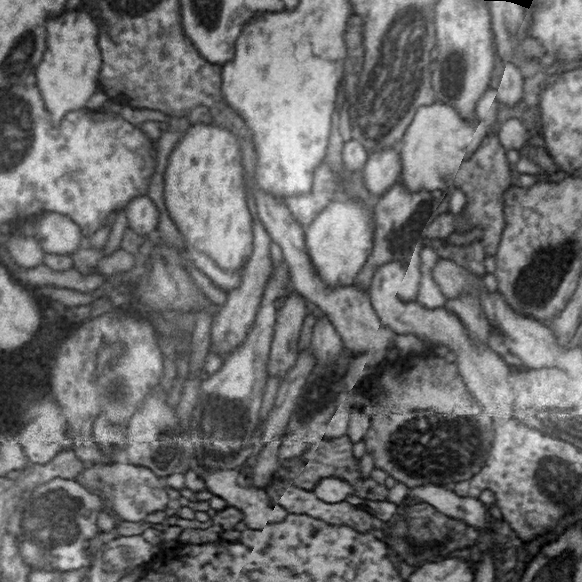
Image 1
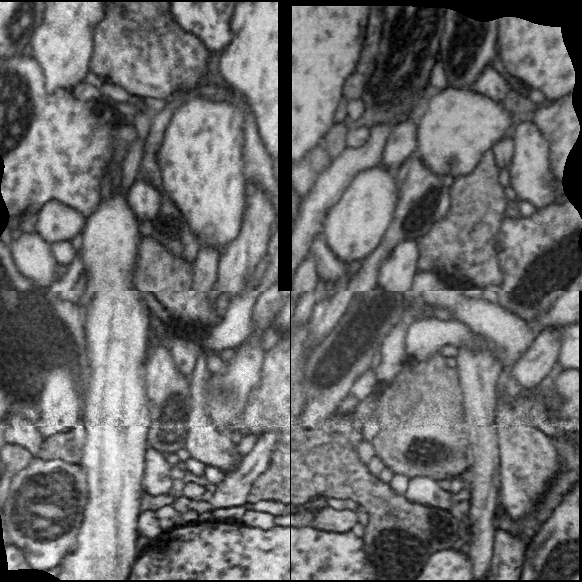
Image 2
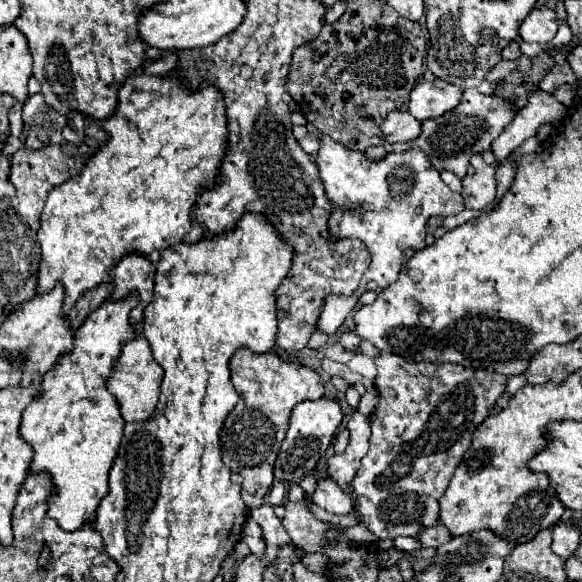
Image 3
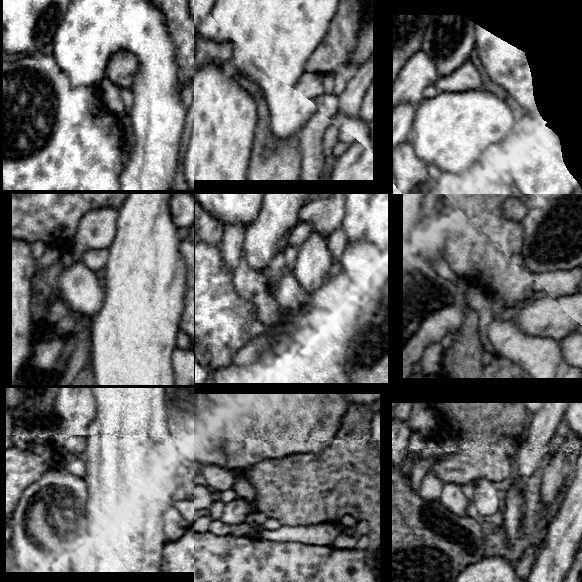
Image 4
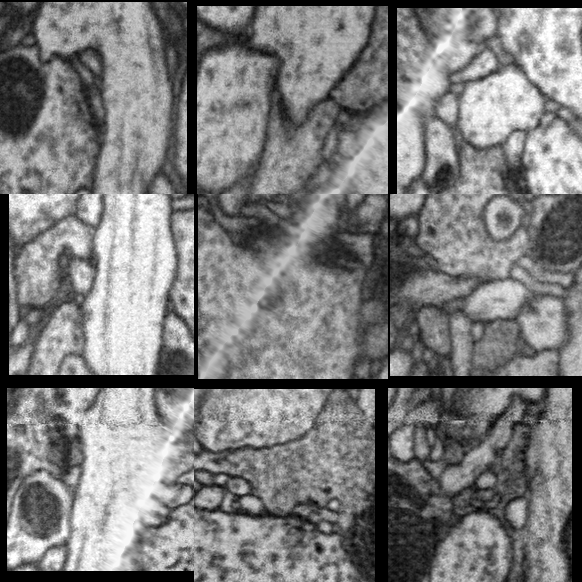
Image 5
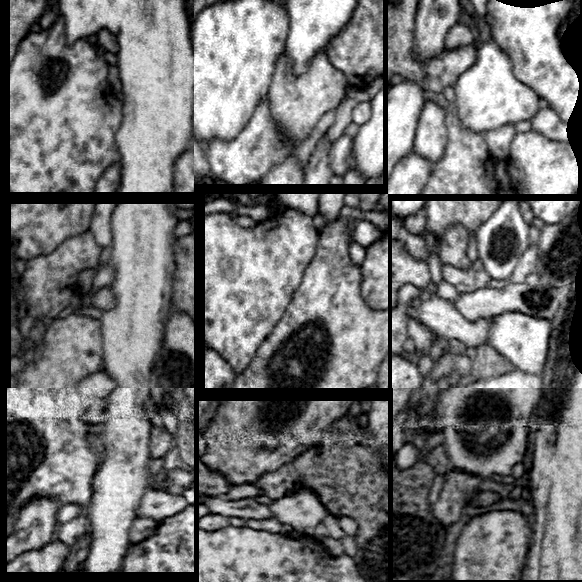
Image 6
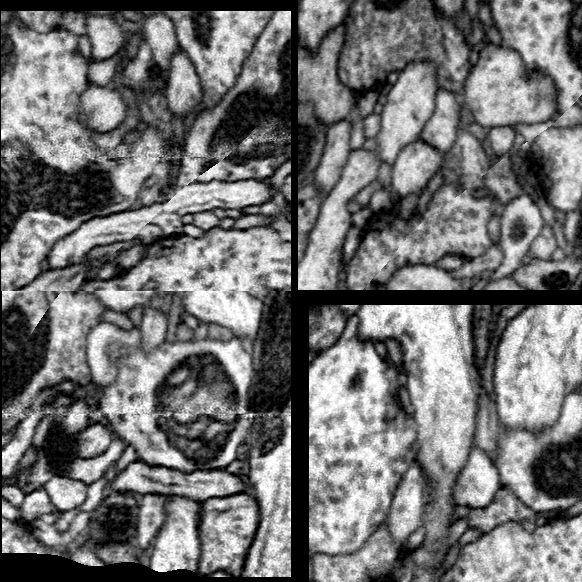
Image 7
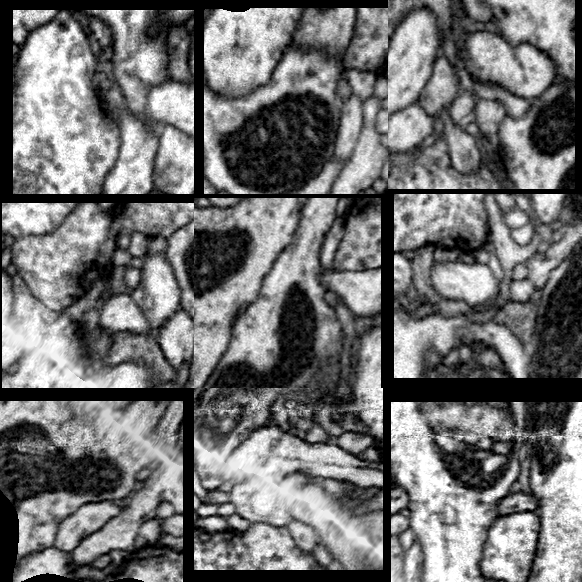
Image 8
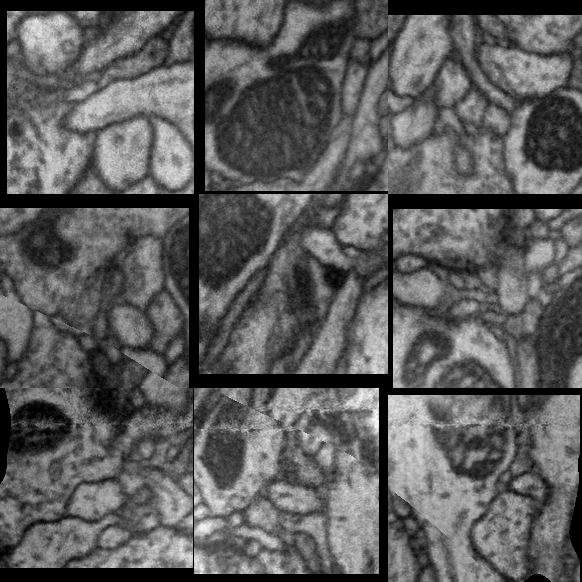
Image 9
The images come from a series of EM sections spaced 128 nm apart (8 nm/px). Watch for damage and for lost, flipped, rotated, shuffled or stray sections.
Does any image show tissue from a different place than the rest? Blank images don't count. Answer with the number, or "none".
3

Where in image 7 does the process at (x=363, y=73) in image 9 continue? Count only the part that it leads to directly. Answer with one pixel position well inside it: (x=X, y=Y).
(x=338, y=136)

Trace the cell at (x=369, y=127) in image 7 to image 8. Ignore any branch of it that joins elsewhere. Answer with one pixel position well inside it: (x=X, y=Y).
(x=386, y=117)

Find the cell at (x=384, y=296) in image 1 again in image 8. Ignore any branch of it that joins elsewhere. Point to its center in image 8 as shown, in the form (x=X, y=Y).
(x=405, y=129)

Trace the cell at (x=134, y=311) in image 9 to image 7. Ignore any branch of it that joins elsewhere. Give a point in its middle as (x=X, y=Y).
(x=107, y=38)

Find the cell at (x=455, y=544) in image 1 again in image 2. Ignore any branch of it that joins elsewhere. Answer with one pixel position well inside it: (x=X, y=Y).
(x=400, y=536)

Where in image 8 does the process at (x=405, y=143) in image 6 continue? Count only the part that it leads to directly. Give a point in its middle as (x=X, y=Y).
(x=408, y=63)

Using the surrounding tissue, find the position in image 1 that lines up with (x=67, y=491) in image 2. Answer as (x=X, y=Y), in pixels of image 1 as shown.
(x=62, y=507)

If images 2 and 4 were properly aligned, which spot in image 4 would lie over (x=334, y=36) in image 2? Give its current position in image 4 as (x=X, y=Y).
(x=300, y=10)

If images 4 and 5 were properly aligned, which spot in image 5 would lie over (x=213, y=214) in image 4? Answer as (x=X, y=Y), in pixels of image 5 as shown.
(x=207, y=200)

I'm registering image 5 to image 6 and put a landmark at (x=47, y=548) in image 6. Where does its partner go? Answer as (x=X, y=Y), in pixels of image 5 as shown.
(x=42, y=555)

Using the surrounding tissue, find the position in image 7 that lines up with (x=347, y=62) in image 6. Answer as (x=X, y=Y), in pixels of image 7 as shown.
(x=350, y=80)

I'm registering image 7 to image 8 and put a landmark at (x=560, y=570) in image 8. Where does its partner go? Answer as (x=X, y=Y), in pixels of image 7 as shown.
(x=285, y=548)

